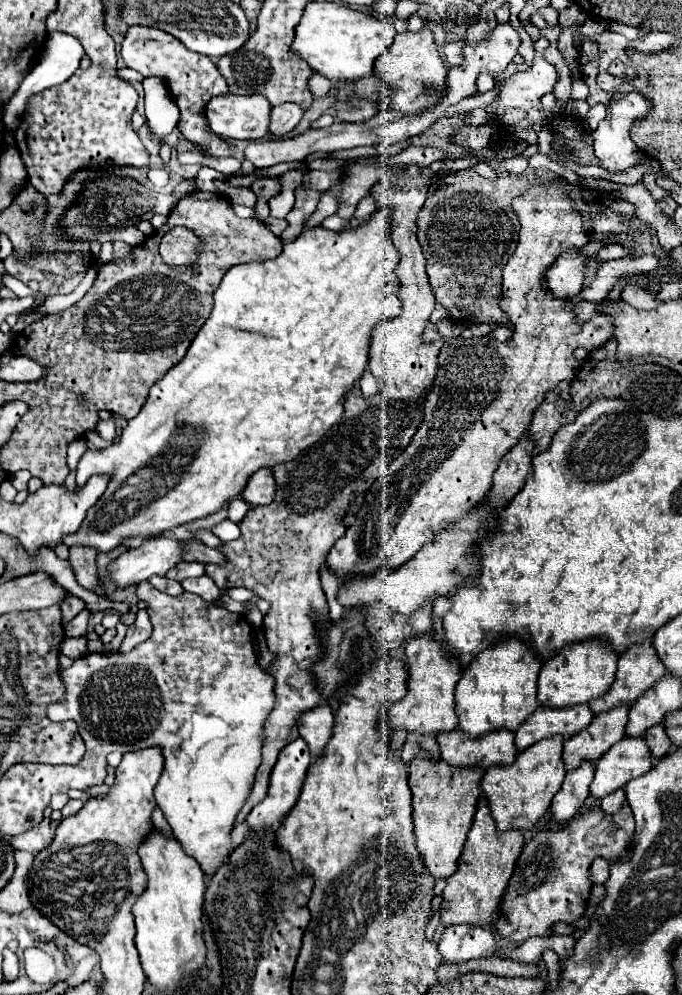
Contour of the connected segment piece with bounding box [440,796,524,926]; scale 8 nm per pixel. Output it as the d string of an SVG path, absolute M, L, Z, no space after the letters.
M482 796L478 800L478 810L468 832L466 844L458 858L458 870L448 878L448 886L442 892L440 922L444 926L452 924L472 924L472 926L490 926L498 918L498 902L508 886L510 874L514 870L516 858L522 850L524 838L520 830L498 832L494 818L490 816L488 800Z

